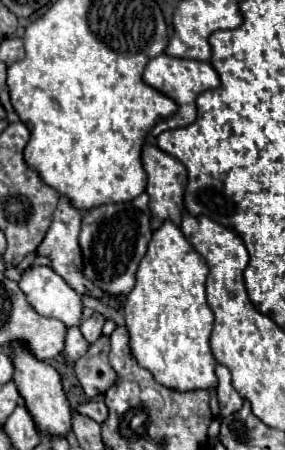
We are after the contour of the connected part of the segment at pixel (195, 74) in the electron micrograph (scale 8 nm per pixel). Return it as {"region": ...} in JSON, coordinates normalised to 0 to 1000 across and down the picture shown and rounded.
{"region":[[[561,120],[547,129],[533,129],[505,156],[505,169],[498,178],[547,196],[561,209],[604,218],[618,231],[625,231],[625,249],[589,262],[582,271],[561,271],[547,284],[540,284],[540,302],[554,302],[561,293],[575,289],[611,289],[611,284],[639,284],[639,280],[660,280],[688,267],[688,218],[702,204],[716,200],[737,200],[737,196],[765,196],[772,191],[772,173],[765,164],[751,160],[751,151],[737,147],[737,138],[702,138],[702,133],[646,133],[646,129],[604,129],[589,120]]]}

